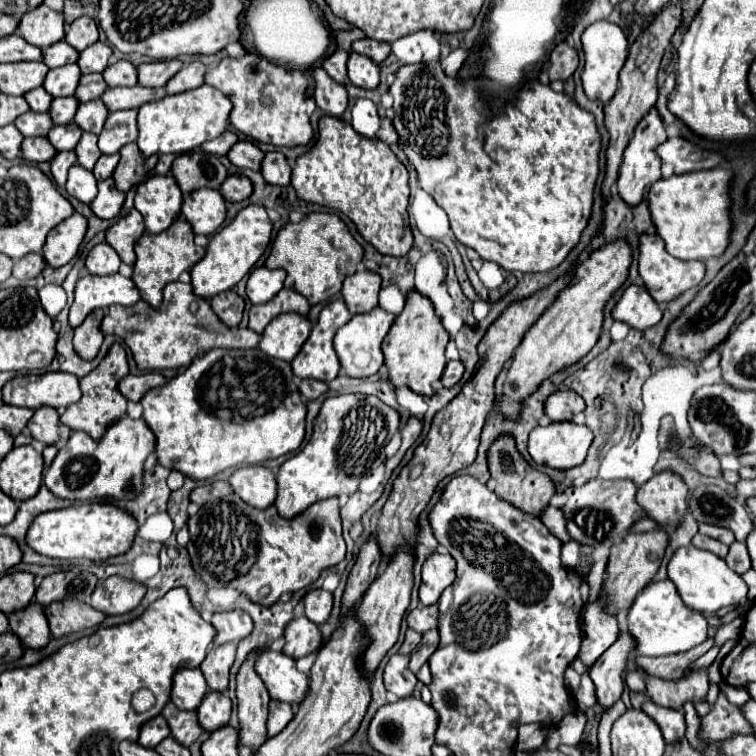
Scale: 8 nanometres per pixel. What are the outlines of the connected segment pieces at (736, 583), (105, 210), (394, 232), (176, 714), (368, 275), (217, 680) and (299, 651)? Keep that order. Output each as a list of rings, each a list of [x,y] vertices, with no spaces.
[[[695,546],[675,550],[673,558],[669,560],[667,572],[669,572],[669,580],[677,586],[685,606],[693,610],[701,610],[705,614],[715,614],[719,608],[741,604],[747,598],[745,580],[735,570],[731,570],[725,560],[715,556],[713,552],[699,550]]]
[[[107,178],[107,180],[99,182],[99,194],[89,204],[89,208],[93,210],[93,214],[97,218],[113,220],[119,214],[119,210],[123,206],[123,200],[125,200],[125,194],[115,188],[113,178]]]
[[[323,116],[319,120],[317,142],[295,162],[291,186],[295,188],[297,198],[339,210],[351,218],[359,234],[381,254],[405,256],[409,252],[413,236],[407,216],[407,170],[379,138],[361,136],[341,118]]]
[[[169,702],[163,712],[161,712],[171,728],[171,736],[183,744],[183,746],[191,746],[201,734],[201,726],[197,724],[197,714],[195,712],[185,712],[185,710],[177,710],[173,706],[173,702]]]
[[[361,268],[345,278],[341,294],[351,314],[365,314],[377,306],[379,288],[381,288],[381,276],[377,272]]]
[[[229,642],[229,644],[223,644],[223,646],[209,650],[207,658],[201,662],[201,672],[205,674],[209,688],[213,688],[217,692],[227,690],[229,670],[231,670],[231,664],[235,660],[235,650],[237,650],[235,642]]]
[[[301,616],[289,622],[285,628],[285,646],[283,652],[291,658],[303,658],[321,648],[321,630],[309,618]]]

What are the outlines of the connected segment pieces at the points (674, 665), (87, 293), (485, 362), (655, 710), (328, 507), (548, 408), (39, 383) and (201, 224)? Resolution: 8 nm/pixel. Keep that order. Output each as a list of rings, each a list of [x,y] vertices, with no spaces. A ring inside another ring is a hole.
[[[707,638],[703,644],[695,646],[693,650],[687,650],[683,654],[671,654],[671,656],[657,656],[657,658],[645,658],[645,656],[637,656],[635,664],[647,674],[647,676],[655,676],[661,680],[679,680],[687,666],[697,660],[699,656],[703,656],[709,648],[713,646],[713,640]]]
[[[119,272],[109,276],[91,276],[85,274],[77,280],[75,286],[75,302],[69,310],[69,322],[77,328],[89,312],[95,308],[107,308],[111,304],[131,306],[141,298],[135,282],[131,278],[121,276]]]
[[[579,260],[561,278],[557,278],[557,282],[553,282],[553,286],[539,290],[533,298],[525,298],[523,302],[509,304],[509,308],[505,308],[501,312],[501,316],[489,326],[489,330],[485,332],[485,338],[481,338],[479,348],[477,348],[479,362],[477,362],[477,370],[475,370],[473,378],[463,384],[461,392],[453,398],[453,402],[449,402],[449,406],[445,406],[445,410],[439,410],[435,414],[425,442],[421,442],[415,448],[415,458],[409,460],[409,464],[401,470],[401,474],[393,482],[393,492],[391,492],[387,504],[383,506],[383,514],[381,514],[377,530],[375,530],[375,538],[385,556],[391,556],[395,552],[395,548],[403,542],[415,544],[417,516],[427,506],[437,484],[445,476],[453,476],[455,472],[459,472],[475,462],[479,434],[481,434],[485,418],[493,410],[493,402],[495,402],[495,390],[493,390],[495,378],[499,376],[503,364],[513,356],[515,348],[521,344],[525,332],[537,322],[537,318],[547,310],[547,306],[553,304],[557,294],[569,284],[569,278],[573,278],[577,264],[579,264]]]
[[[645,702],[641,708],[659,724],[667,744],[677,744],[681,738],[685,738],[685,716],[681,714],[681,710],[661,708],[653,702]]]
[[[231,494],[203,504],[195,516],[189,516],[187,526],[191,566],[205,586],[235,588],[263,606],[271,606],[285,592],[297,592],[313,584],[325,568],[345,558],[337,498],[315,502],[297,518],[281,518],[275,506],[259,510]],[[265,586],[269,594],[261,598],[259,590]]]
[[[557,390],[545,400],[545,414],[555,420],[571,420],[585,410],[585,400],[571,390]]]
[[[45,372],[43,376],[23,384],[23,376],[15,376],[3,386],[3,402],[11,406],[53,406],[59,412],[81,398],[79,378],[65,372]]]
[[[195,190],[185,196],[181,212],[193,226],[195,234],[211,236],[225,222],[227,206],[219,190]]]

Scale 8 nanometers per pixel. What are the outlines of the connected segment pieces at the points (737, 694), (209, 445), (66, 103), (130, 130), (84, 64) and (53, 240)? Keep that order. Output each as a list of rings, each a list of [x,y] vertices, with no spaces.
[[[721,682],[721,692],[727,696],[727,700],[731,702],[731,704],[745,704],[751,696],[747,694],[747,690],[745,688],[735,688],[735,686],[725,686],[725,682]]]
[[[215,348],[197,356],[189,368],[165,386],[149,390],[143,398],[143,420],[155,434],[157,462],[169,470],[179,470],[187,478],[207,480],[227,468],[259,464],[295,452],[305,436],[307,408],[293,382],[291,364],[269,358],[259,348],[223,350]]]
[[[69,96],[69,98],[53,98],[49,114],[53,118],[53,124],[69,124],[77,112],[79,102]]]
[[[137,110],[111,112],[99,134],[99,150],[103,154],[117,154],[121,146],[135,142],[137,138]]]
[[[95,42],[93,46],[85,48],[81,54],[79,54],[79,68],[81,68],[81,74],[91,74],[91,72],[103,72],[109,64],[109,56],[111,56],[111,48],[107,44],[101,44],[101,42]]]
[[[73,214],[59,226],[55,226],[49,232],[47,242],[43,246],[43,258],[47,260],[47,264],[59,268],[71,262],[79,252],[79,244],[85,232],[87,232],[87,220],[81,214]]]

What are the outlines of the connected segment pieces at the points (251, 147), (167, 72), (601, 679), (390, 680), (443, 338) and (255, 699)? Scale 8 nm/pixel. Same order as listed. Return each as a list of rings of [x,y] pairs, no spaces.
[[[239,140],[237,146],[233,146],[233,150],[229,150],[227,158],[239,166],[239,168],[251,168],[251,170],[259,170],[261,160],[263,160],[263,152],[249,140]]]
[[[175,58],[175,60],[161,60],[161,62],[141,64],[141,66],[137,68],[139,84],[141,84],[141,86],[149,86],[149,88],[165,86],[167,80],[181,70],[181,66],[183,66],[183,62],[177,60],[177,58]]]
[[[621,632],[617,642],[605,650],[605,654],[601,654],[601,658],[597,658],[591,668],[591,678],[597,688],[597,702],[605,710],[623,694],[625,670],[633,652],[633,638],[629,638],[629,632]]]
[[[401,654],[391,656],[389,664],[385,666],[383,680],[385,680],[385,688],[397,698],[411,696],[417,684],[417,676],[409,670],[409,656],[401,656]]]
[[[409,290],[403,312],[395,318],[389,334],[383,340],[385,364],[389,368],[389,380],[393,386],[409,386],[417,394],[431,396],[435,392],[435,382],[441,378],[445,368],[445,346],[449,334],[443,328],[437,312],[433,312],[433,302],[421,298],[417,290]]]
[[[253,650],[241,664],[237,672],[237,700],[239,700],[239,740],[241,744],[247,744],[251,748],[259,748],[267,736],[265,736],[265,722],[267,722],[267,706],[271,702],[265,684],[261,678],[257,678],[257,672],[253,670],[253,662],[257,660],[257,654],[261,650]]]

